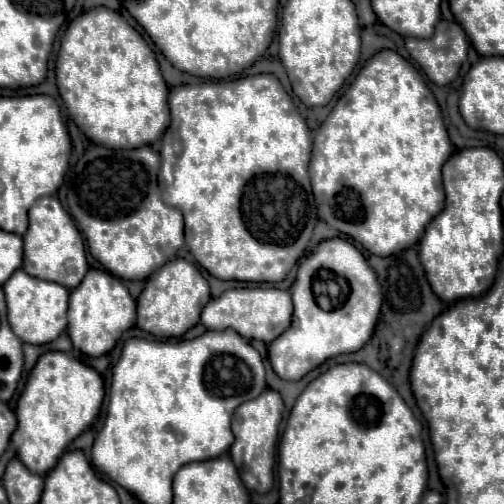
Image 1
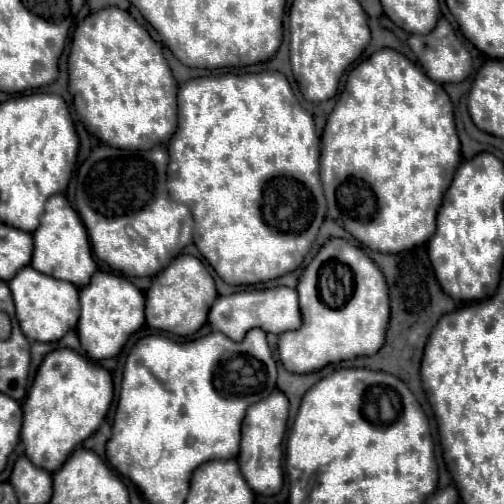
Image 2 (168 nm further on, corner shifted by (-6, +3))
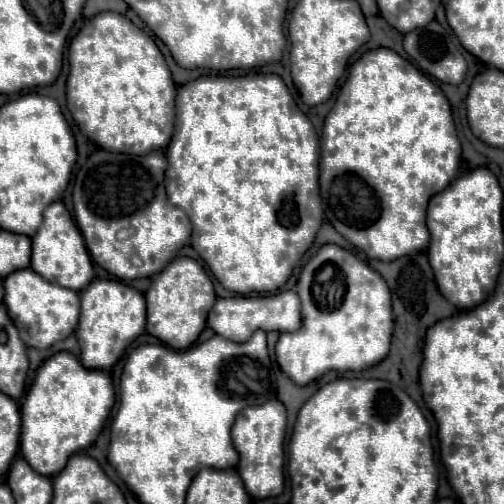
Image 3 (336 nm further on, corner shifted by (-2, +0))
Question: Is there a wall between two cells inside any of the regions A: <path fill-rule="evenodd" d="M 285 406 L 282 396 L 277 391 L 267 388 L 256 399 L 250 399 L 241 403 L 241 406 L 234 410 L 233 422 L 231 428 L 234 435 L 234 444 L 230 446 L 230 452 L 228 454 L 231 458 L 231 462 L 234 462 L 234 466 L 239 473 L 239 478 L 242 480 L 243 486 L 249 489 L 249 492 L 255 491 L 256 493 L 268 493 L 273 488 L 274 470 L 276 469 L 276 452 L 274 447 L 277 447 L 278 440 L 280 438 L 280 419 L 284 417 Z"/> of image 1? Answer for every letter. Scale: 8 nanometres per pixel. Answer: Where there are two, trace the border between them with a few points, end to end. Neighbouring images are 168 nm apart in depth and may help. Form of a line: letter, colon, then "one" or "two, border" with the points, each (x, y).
A: one

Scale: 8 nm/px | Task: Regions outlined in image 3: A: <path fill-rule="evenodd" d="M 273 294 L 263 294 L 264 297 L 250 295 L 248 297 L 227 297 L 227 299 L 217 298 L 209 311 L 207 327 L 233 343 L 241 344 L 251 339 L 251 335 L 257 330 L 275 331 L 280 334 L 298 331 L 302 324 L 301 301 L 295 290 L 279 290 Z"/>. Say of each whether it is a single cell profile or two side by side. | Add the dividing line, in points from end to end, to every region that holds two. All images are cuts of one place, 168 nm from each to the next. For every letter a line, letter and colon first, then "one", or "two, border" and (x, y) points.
A: one

